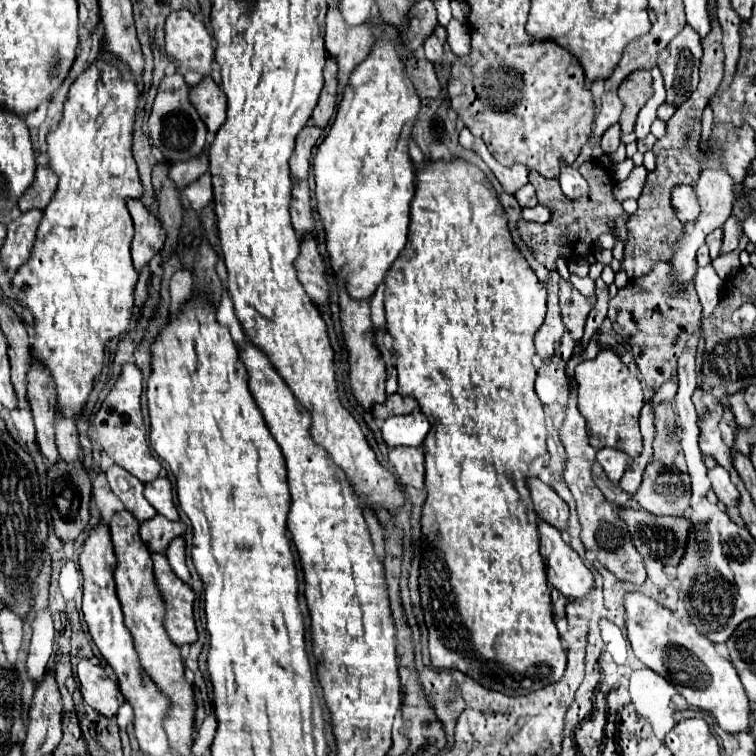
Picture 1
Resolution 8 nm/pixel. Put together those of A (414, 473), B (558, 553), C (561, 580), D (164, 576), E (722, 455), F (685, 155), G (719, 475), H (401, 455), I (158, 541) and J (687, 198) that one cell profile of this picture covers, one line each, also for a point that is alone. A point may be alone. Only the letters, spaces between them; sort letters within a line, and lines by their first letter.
A H
B C
D
E
F
G
I
J

